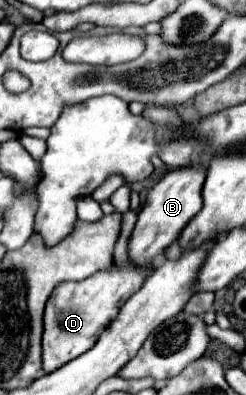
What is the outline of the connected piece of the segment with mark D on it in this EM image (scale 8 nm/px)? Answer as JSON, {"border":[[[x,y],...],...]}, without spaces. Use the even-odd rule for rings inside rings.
{"border":[[[128,262],[122,270],[112,266],[106,272],[98,272],[82,282],[62,282],[46,302],[44,312],[44,336],[42,336],[42,368],[54,372],[66,362],[78,358],[90,350],[104,328],[116,318],[116,310],[142,286],[148,270],[134,268]]]}

